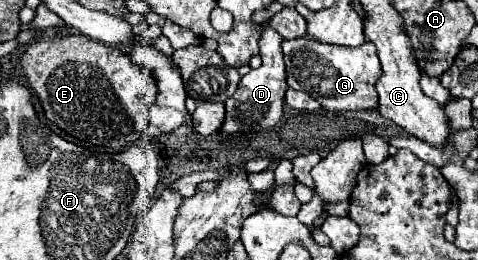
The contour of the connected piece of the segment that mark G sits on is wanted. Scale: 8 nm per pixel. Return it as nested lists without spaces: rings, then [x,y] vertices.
[[[302,35],[284,41],[282,49],[286,61],[288,87],[296,91],[308,91],[324,109],[350,111],[378,107],[378,95],[374,85],[382,71],[374,43],[366,41],[360,47],[334,47],[330,43],[318,43],[316,39]]]

